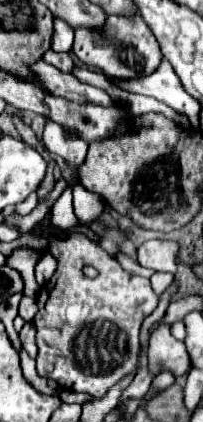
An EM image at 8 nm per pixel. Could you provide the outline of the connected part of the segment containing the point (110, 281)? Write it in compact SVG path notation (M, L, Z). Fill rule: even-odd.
M37 223L31 229L37 237L45 237L47 251L57 260L57 269L51 278L37 293L37 315L31 319L37 329L37 373L39 377L47 377L57 381L61 389L91 393L93 397L103 397L115 383L119 383L125 375L133 373L139 359L139 329L147 315L151 315L159 303L159 297L153 293L149 279L127 273L117 259L109 257L103 247L91 241L83 233L71 233L67 237L59 237L57 229L49 231L43 223ZM83 265L95 265L99 269L99 277L89 279L83 275Z

